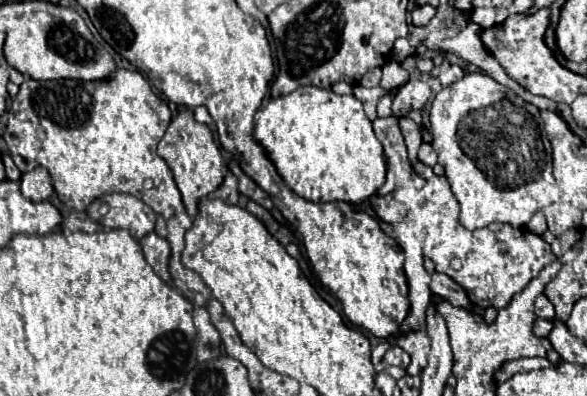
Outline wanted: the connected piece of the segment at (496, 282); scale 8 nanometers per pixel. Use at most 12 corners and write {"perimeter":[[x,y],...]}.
{"perimeter":[[447,177],[425,183],[423,253],[503,309],[557,257],[527,227],[469,231]]}

